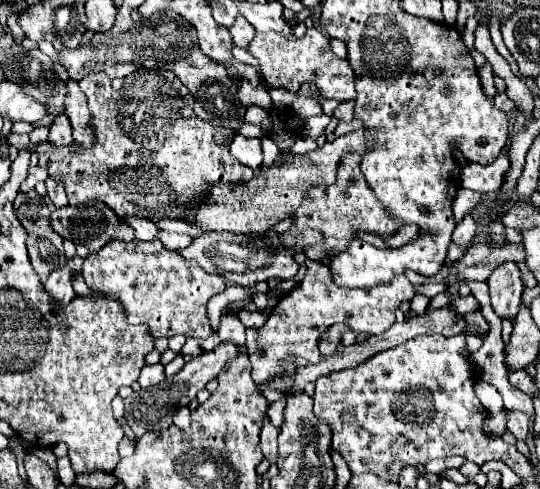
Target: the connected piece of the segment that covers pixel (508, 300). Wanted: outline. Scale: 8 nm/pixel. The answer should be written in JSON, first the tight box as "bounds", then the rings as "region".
{"bounds":[487,262,523,318],"region":[[[503,262],[487,280],[491,292],[491,306],[501,318],[513,318],[521,306],[523,280],[515,262]]]}

